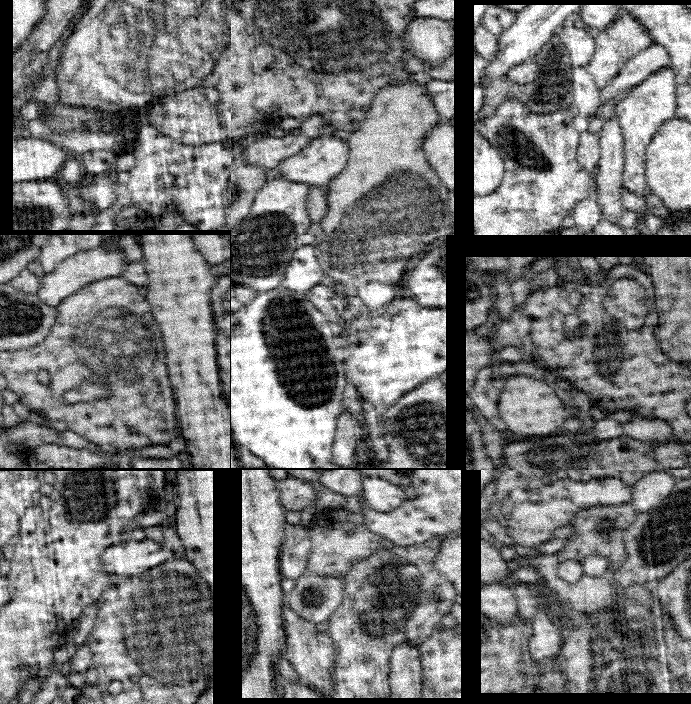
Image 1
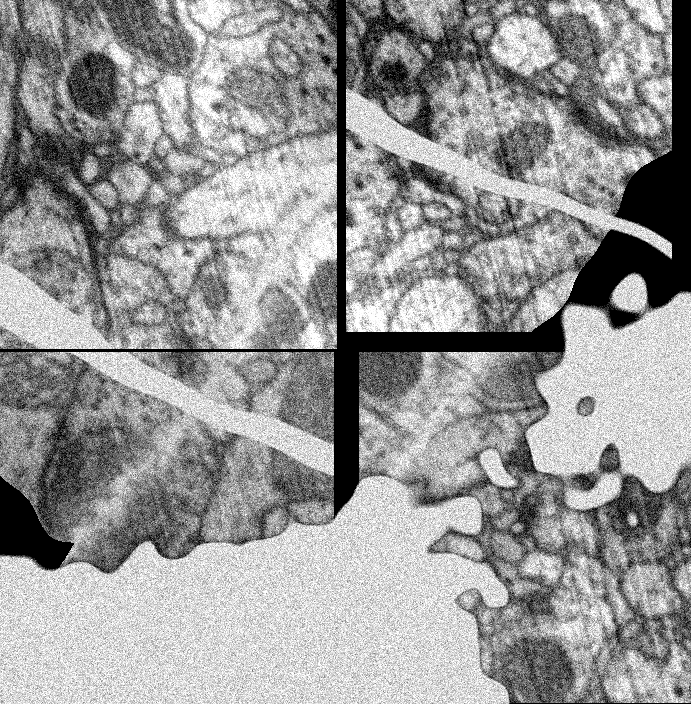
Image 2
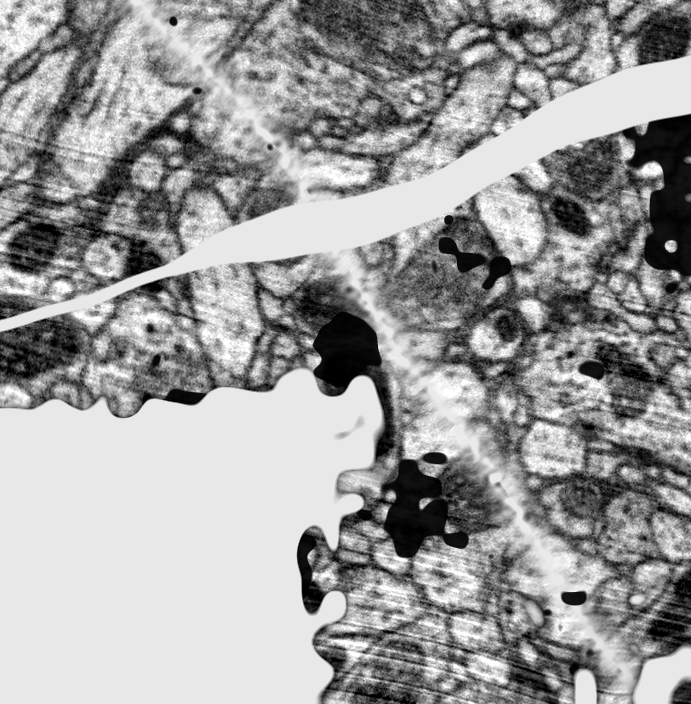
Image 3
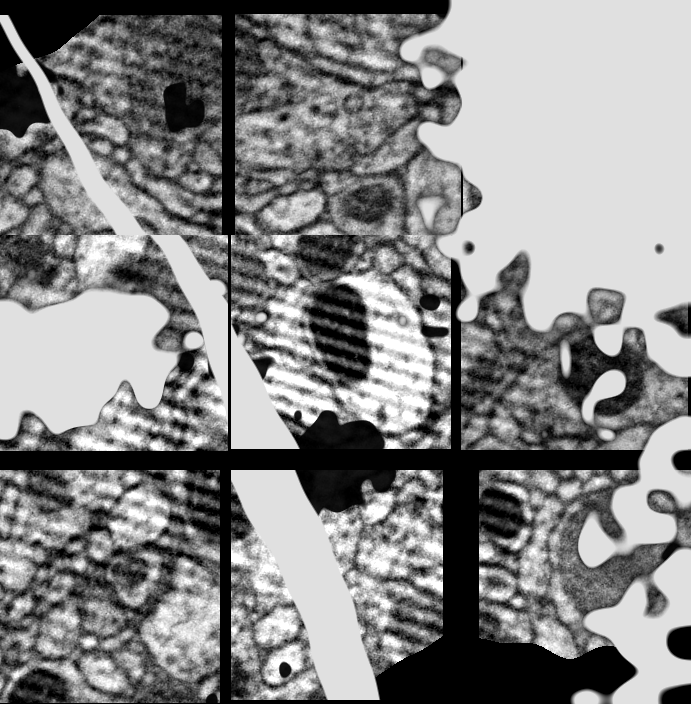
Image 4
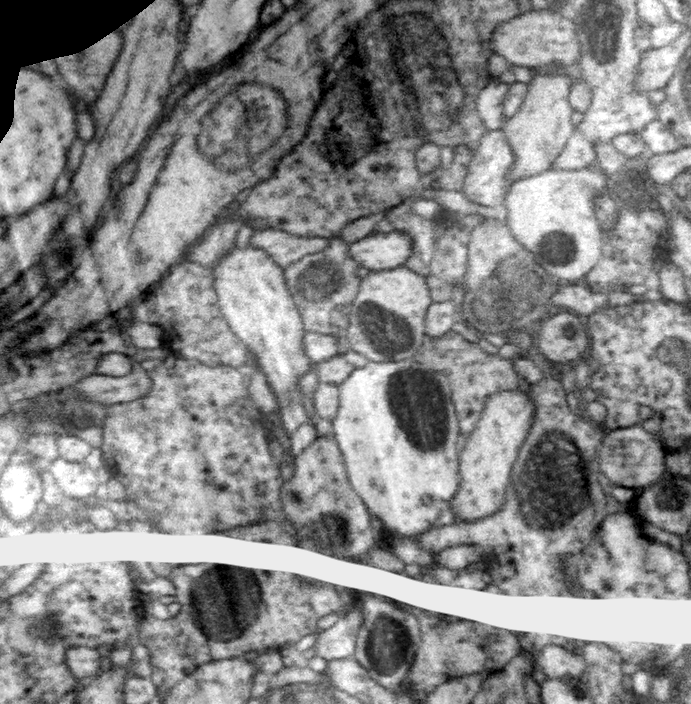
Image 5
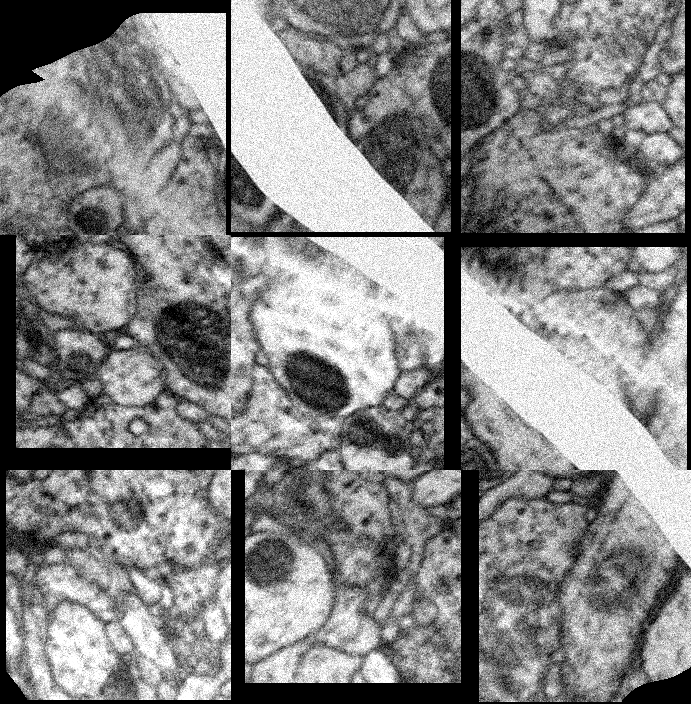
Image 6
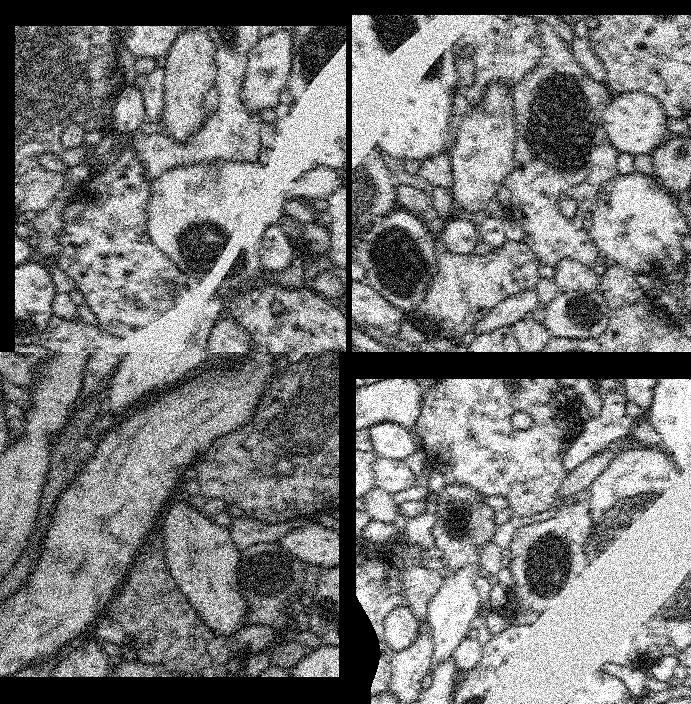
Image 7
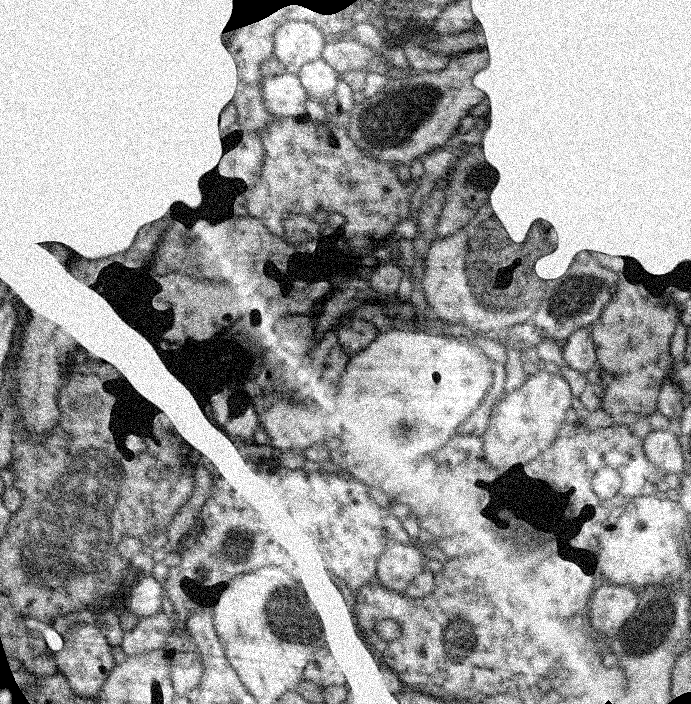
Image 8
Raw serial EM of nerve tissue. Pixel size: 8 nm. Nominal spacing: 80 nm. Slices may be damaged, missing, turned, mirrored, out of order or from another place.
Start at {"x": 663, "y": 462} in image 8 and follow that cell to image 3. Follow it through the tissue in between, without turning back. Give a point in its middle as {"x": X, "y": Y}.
{"x": 473, "y": 631}

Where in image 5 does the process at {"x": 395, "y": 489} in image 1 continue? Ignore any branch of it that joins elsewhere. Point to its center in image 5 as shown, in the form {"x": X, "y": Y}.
{"x": 475, "y": 578}

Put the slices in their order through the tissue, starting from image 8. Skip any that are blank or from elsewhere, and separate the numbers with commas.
8, 7, 6, 5, 4, 3, 2, 1

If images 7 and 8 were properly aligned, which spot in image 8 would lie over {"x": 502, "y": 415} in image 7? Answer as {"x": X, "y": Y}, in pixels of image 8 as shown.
{"x": 320, "y": 204}

